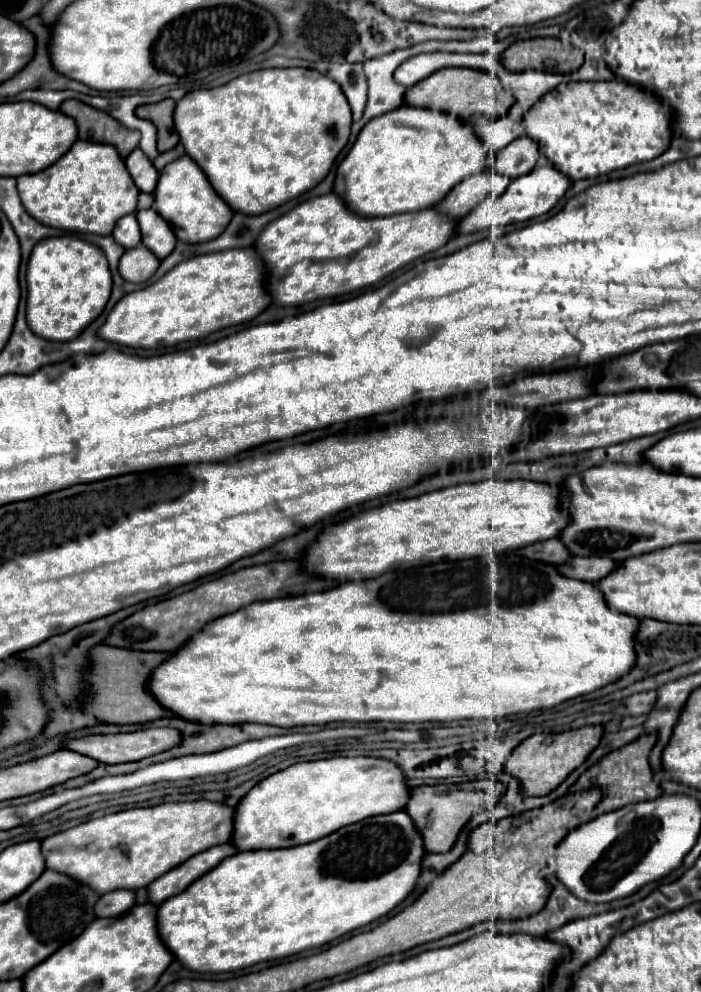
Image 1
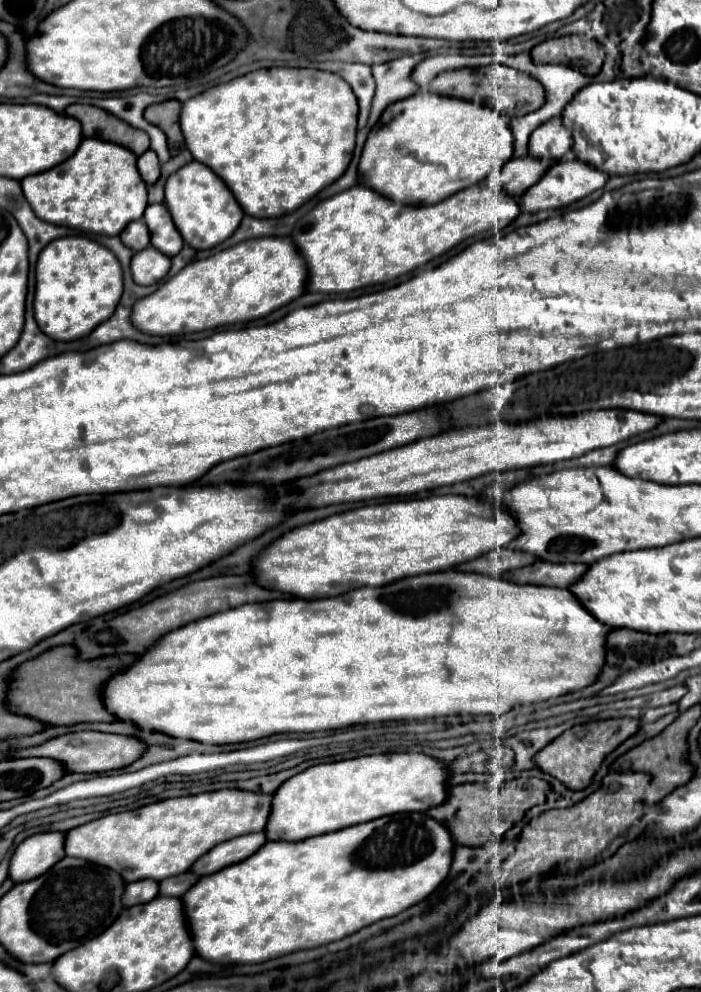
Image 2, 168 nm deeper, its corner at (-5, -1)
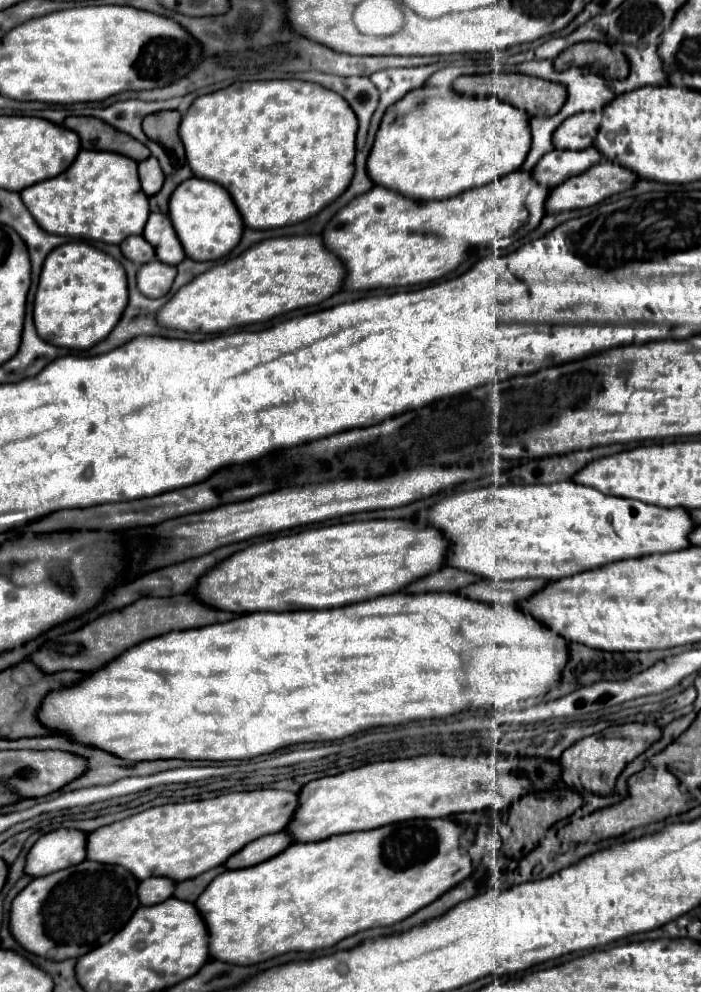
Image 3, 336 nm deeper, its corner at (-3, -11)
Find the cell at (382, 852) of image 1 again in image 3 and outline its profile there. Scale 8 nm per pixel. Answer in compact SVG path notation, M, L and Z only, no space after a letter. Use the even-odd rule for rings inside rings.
M447 818L407 820L369 832L333 836L325 842L291 844L281 854L253 868L219 874L197 898L195 906L209 932L211 958L227 964L253 966L287 952L323 950L361 930L401 922L465 880L481 864L485 852L495 852L499 848L501 840L497 832L489 828L479 836Z

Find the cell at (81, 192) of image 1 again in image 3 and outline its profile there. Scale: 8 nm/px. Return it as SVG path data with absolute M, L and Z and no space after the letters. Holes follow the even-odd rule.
M81 150L69 170L21 190L21 200L45 232L105 244L119 244L129 234L141 234L149 218L149 202L139 184L137 162L99 150Z

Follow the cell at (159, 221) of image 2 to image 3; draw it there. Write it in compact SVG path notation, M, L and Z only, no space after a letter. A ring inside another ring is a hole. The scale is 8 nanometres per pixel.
M151 214L145 224L143 236L155 248L155 254L161 262L177 266L185 258L183 246L179 242L167 214Z

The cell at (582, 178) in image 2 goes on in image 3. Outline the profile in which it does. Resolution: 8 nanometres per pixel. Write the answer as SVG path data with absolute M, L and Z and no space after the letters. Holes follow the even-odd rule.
M601 160L599 164L591 166L589 170L585 170L583 174L577 174L577 176L571 176L567 178L565 182L561 182L559 186L555 186L549 196L545 198L545 212L547 214L553 214L553 212L563 212L563 210L577 210L577 208L587 208L587 206L593 206L613 194L619 194L627 188L633 186L633 182L637 180L637 176L617 164L611 164L607 160Z

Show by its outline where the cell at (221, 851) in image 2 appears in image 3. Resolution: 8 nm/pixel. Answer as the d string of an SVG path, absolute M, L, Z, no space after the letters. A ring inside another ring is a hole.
M287 832L261 836L261 838L253 840L253 842L249 842L243 850L229 856L227 862L225 862L225 868L227 870L239 870L239 868L255 866L255 864L259 864L263 860L269 860L269 858L277 856L289 844L291 844L291 838L289 838Z

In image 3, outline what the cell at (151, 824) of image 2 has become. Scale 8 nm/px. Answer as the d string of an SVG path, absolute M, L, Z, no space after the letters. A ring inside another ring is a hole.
M283 790L233 792L203 802L165 804L87 834L87 860L123 866L139 882L155 876L181 882L219 866L229 854L241 850L241 846L281 832L295 808L297 794Z

